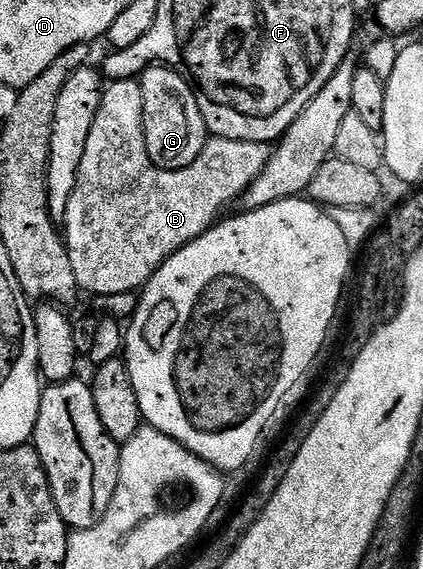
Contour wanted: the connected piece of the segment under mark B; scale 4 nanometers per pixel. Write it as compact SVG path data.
M112 81L101 93L99 114L95 114L95 126L91 126L87 150L83 150L83 162L79 162L75 190L71 194L71 202L67 202L63 221L65 249L71 258L71 270L75 270L78 289L82 293L90 292L93 298L144 289L167 257L200 238L222 219L221 211L228 204L236 205L240 201L259 178L263 166L267 166L270 151L270 145L259 142L210 138L205 142L203 154L199 154L191 166L178 172L157 168L147 154L138 81Z

